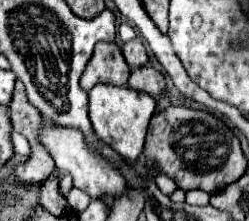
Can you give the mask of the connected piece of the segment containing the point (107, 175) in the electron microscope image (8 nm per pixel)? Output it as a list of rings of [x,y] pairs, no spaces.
[[[45,123],[41,131],[41,143],[49,149],[51,157],[55,159],[55,167],[61,171],[69,171],[73,175],[73,185],[85,191],[91,199],[103,199],[103,197],[119,199],[119,195],[127,195],[127,183],[123,175],[111,163],[107,163],[101,155],[91,153],[79,131],[65,129],[55,123]]]

